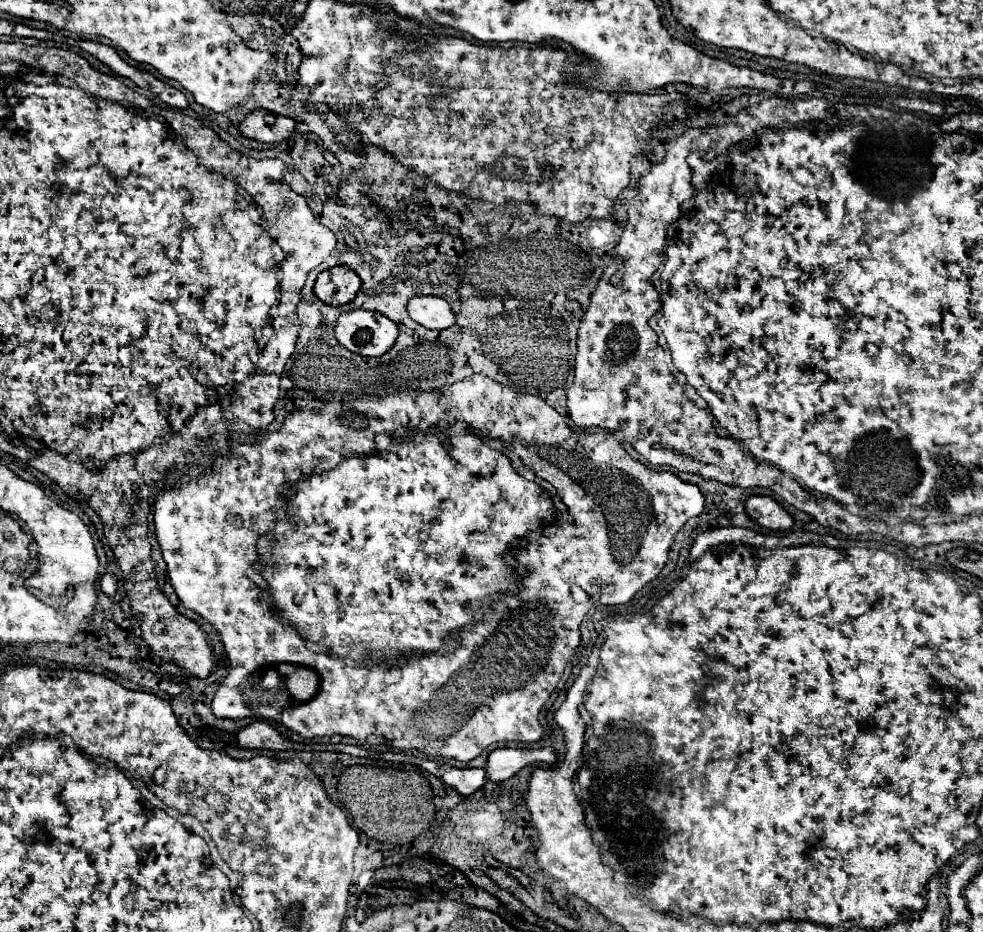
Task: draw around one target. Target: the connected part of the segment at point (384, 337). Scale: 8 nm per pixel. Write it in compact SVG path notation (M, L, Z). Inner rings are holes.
M358 309L340 313L334 333L338 343L348 351L364 357L380 357L392 349L398 327L380 313Z

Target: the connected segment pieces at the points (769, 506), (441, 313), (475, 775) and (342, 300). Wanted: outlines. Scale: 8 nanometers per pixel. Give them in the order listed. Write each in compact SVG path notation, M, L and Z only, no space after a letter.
M764 495L748 497L746 515L754 519L758 525L772 529L772 531L790 529L794 525L792 515L786 509L782 509L772 497L764 497Z
M424 295L424 297L412 297L408 303L408 315L424 325L426 329L448 329L456 323L456 317L448 305L446 299Z
M442 765L440 779L446 785L454 787L460 795L472 795L484 785L486 771L484 769L454 769L450 765Z
M342 265L322 271L314 285L316 297L332 307L350 303L356 297L358 289L360 289L360 277L352 269Z

